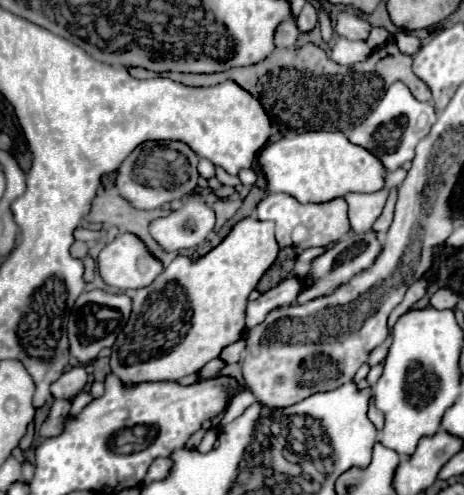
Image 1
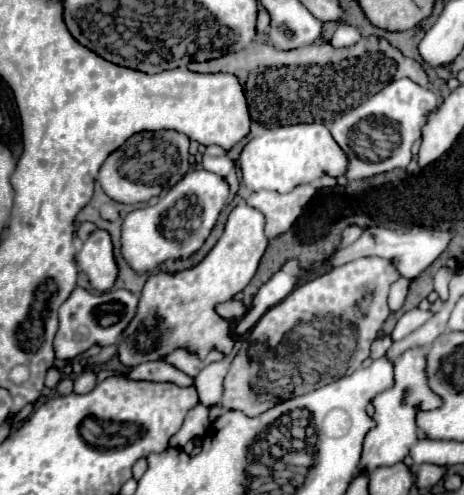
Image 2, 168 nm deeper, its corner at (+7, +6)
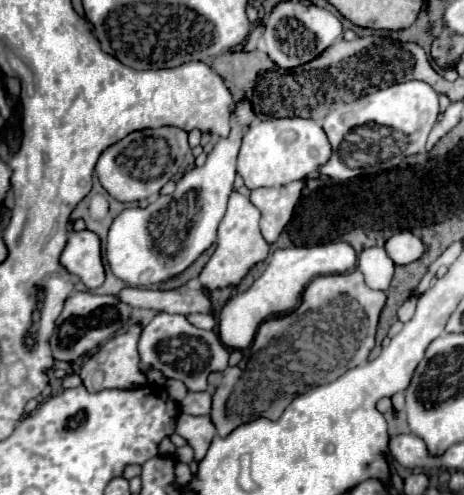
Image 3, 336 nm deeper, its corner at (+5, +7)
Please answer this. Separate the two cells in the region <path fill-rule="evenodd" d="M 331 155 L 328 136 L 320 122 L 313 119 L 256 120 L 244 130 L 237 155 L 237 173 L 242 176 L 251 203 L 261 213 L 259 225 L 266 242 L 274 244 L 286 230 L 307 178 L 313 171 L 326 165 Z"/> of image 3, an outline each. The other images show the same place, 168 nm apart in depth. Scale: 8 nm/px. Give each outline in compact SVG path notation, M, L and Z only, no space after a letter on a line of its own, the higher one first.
M301 117L256 120L243 132L237 155L237 173L242 176L246 191L260 187L281 187L298 179L309 178L313 171L326 165L332 155L332 147L320 122Z
M307 178L281 187L260 187L247 191L251 203L261 213L260 229L269 244L274 244L283 230L286 230L306 183Z

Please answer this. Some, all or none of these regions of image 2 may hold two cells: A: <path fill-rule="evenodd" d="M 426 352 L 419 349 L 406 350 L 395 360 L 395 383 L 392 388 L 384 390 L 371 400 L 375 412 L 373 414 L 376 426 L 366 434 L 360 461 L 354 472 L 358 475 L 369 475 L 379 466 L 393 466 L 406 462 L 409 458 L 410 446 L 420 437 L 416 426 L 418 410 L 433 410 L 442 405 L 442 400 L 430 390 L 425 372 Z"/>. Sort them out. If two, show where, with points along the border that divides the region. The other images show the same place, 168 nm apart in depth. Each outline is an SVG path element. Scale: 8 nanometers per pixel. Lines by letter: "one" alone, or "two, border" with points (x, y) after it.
A: one

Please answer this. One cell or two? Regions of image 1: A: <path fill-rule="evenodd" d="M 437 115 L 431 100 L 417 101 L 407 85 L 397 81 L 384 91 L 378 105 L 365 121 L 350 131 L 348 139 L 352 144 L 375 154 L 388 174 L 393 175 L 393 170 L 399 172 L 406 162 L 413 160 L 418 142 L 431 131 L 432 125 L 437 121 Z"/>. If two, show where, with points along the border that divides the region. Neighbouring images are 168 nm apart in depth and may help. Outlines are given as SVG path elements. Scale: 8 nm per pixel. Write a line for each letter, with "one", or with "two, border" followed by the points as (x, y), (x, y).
A: one

